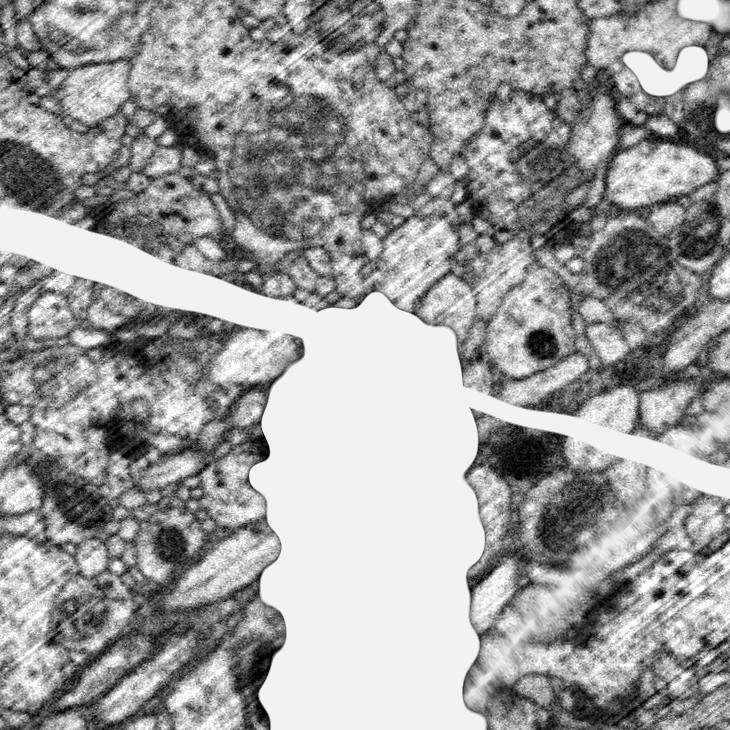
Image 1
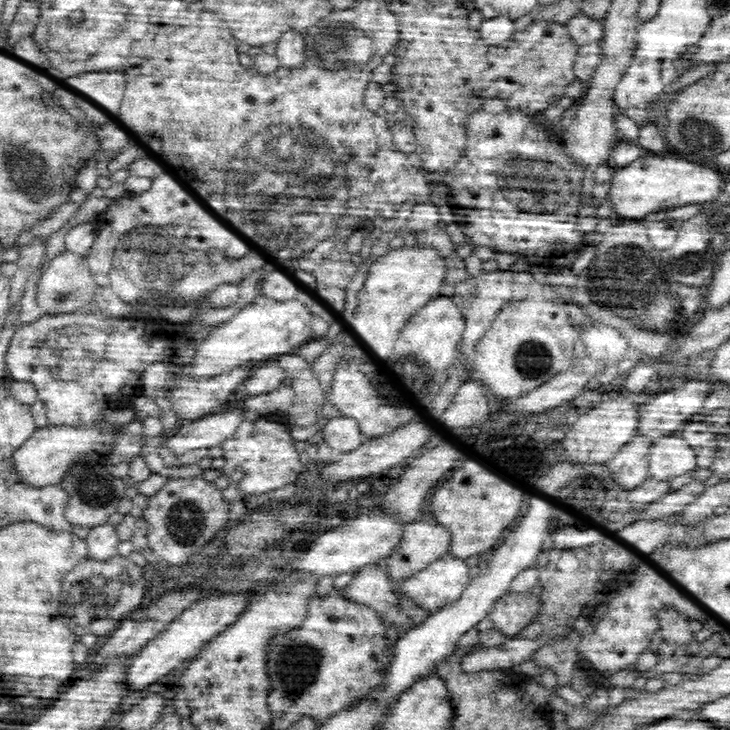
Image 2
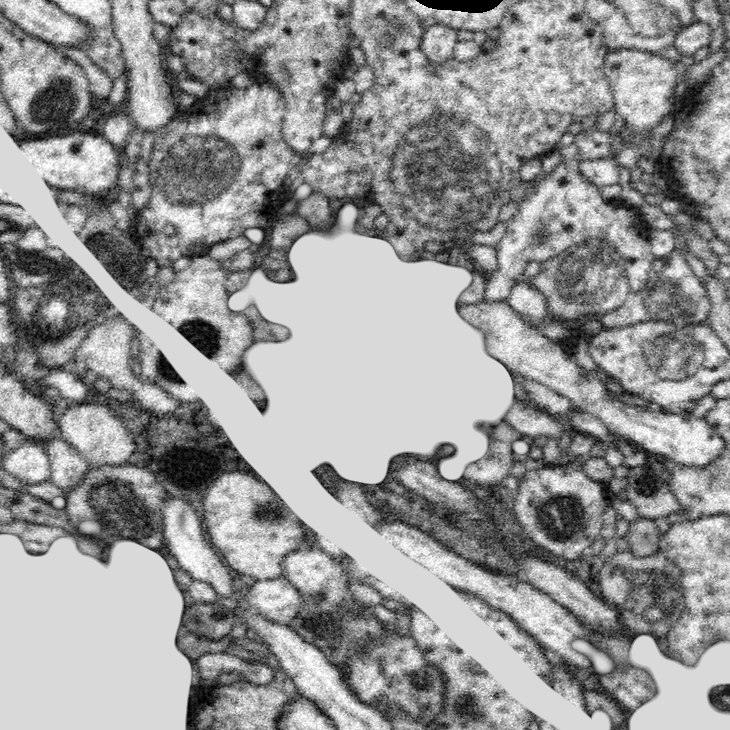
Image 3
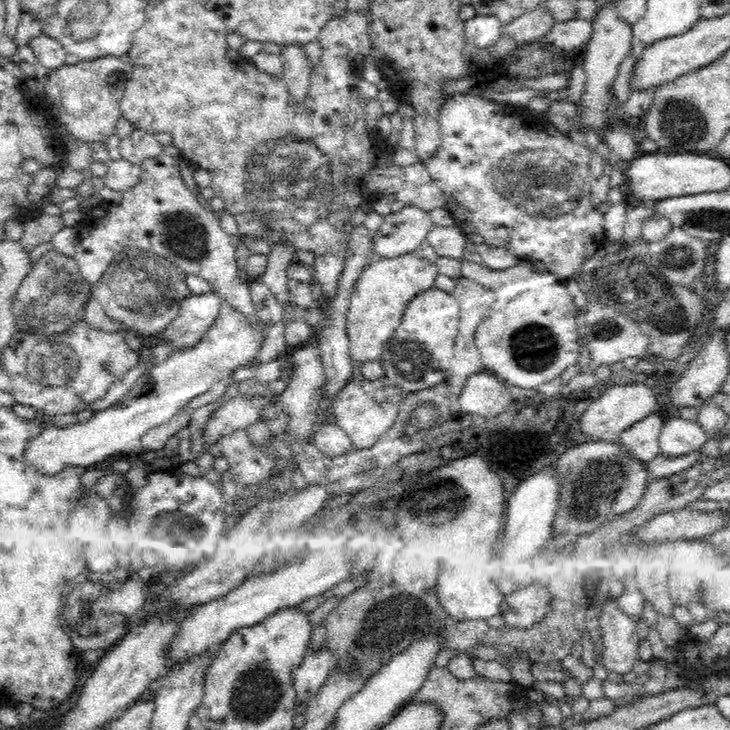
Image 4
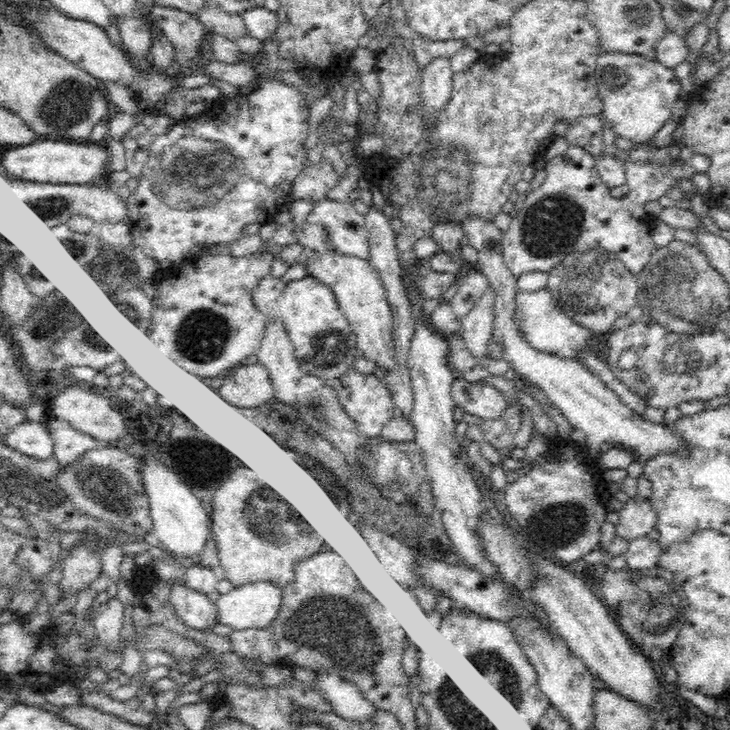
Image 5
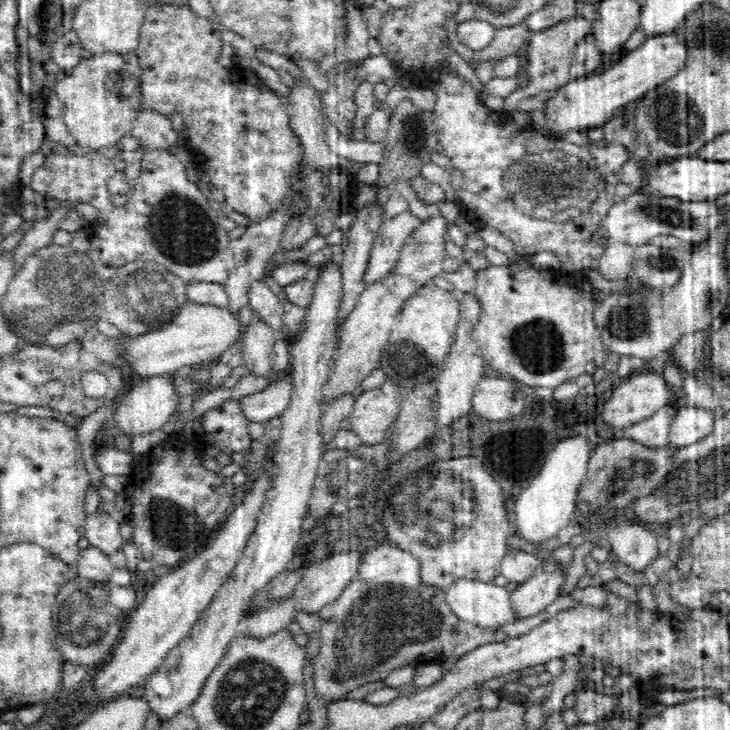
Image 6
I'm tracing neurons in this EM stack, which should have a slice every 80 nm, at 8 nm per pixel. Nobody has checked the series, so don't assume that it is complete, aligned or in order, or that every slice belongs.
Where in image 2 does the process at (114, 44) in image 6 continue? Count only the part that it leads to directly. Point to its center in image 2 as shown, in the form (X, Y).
(102, 6)

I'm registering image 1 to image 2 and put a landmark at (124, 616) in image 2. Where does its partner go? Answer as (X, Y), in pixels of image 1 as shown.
(112, 638)

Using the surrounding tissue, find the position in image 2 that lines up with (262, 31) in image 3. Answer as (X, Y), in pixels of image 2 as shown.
(476, 50)

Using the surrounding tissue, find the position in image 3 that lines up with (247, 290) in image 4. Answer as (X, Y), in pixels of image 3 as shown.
(486, 279)

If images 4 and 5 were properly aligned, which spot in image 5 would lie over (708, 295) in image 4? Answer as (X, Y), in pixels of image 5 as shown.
(5, 304)

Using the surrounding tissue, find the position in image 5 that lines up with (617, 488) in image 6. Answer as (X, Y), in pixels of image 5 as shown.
(104, 496)

